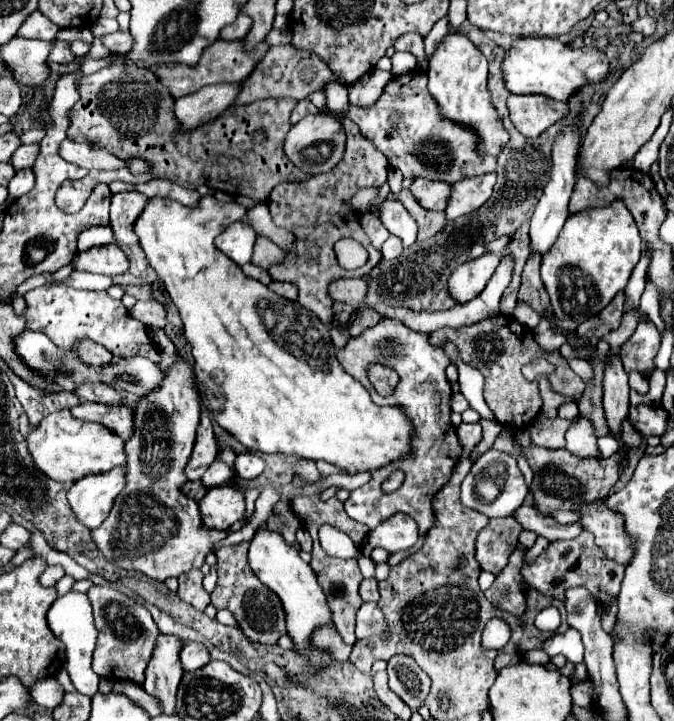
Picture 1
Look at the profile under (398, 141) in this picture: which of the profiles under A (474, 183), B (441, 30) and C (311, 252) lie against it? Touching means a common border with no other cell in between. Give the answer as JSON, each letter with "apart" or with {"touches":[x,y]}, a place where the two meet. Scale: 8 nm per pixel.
{"A":{"touches":[473,175]},"B":"apart","C":{"touches":[357,125]}}

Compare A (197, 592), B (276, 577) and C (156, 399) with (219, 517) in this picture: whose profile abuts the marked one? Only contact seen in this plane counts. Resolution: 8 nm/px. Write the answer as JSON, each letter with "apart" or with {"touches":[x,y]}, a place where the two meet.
{"A":"apart","B":"apart","C":{"touches":[203,524]}}

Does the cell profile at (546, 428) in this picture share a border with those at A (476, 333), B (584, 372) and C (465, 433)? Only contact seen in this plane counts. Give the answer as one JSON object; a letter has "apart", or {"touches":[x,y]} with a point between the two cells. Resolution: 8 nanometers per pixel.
{"A":{"touches":[532,421]},"B":"apart","C":"apart"}

